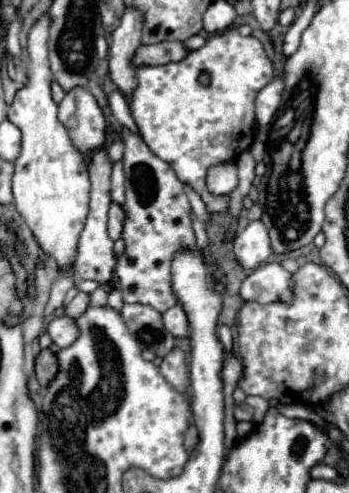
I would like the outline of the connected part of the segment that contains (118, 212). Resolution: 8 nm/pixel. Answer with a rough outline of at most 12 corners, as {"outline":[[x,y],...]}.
{"outline":[[112,203],[108,217],[108,235],[112,241],[120,239],[124,211]]}

